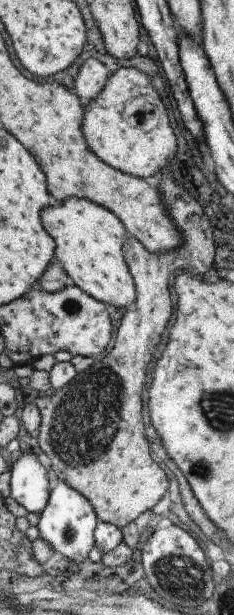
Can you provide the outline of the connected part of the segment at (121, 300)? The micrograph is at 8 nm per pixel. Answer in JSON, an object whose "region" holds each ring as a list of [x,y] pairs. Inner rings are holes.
{"region":[[[69,197],[64,198],[64,201],[59,201],[57,206],[47,205],[47,208],[43,208],[41,210],[41,224],[55,242],[55,262],[72,280],[73,285],[78,286],[85,294],[103,304],[131,307],[136,294],[122,253],[124,240],[128,234],[121,221],[112,212],[90,200]]]}

